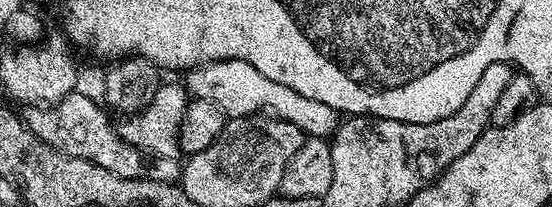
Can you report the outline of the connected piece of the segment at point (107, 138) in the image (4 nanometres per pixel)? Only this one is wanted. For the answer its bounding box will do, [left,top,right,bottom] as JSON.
[24,90,183,184]

